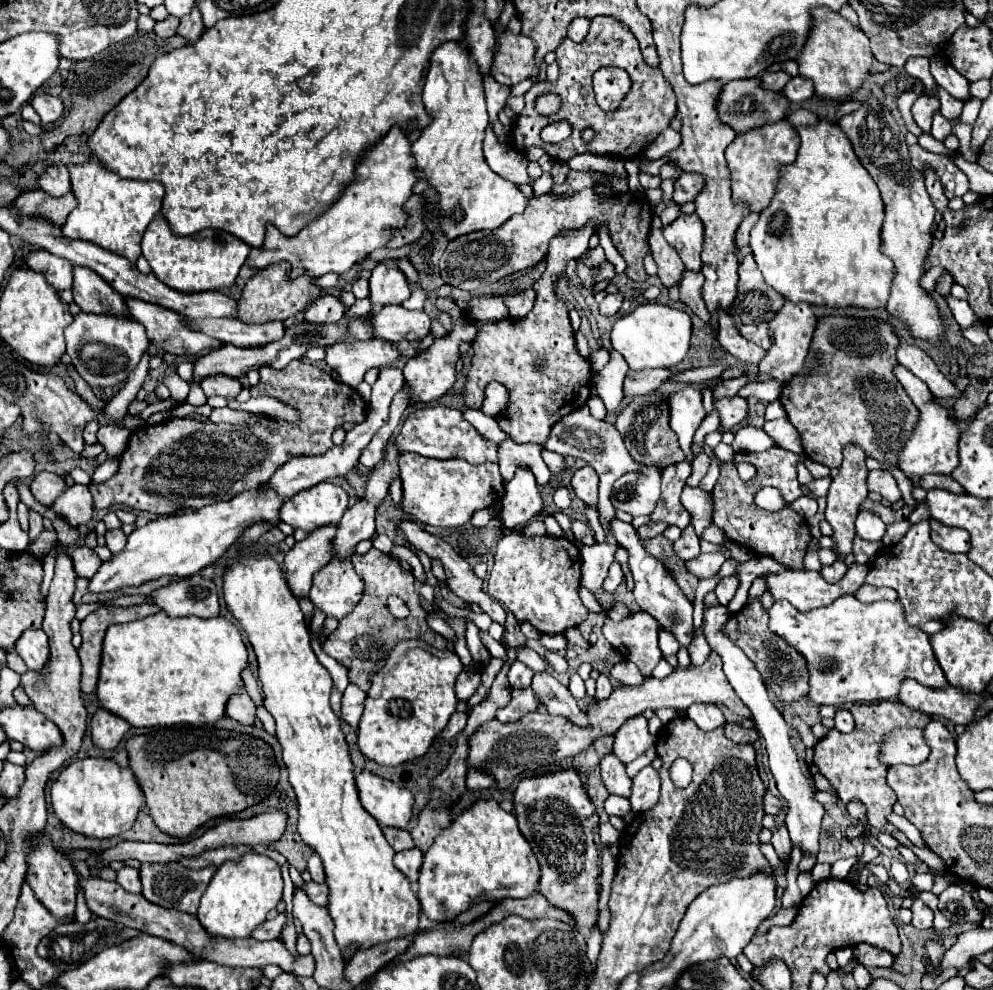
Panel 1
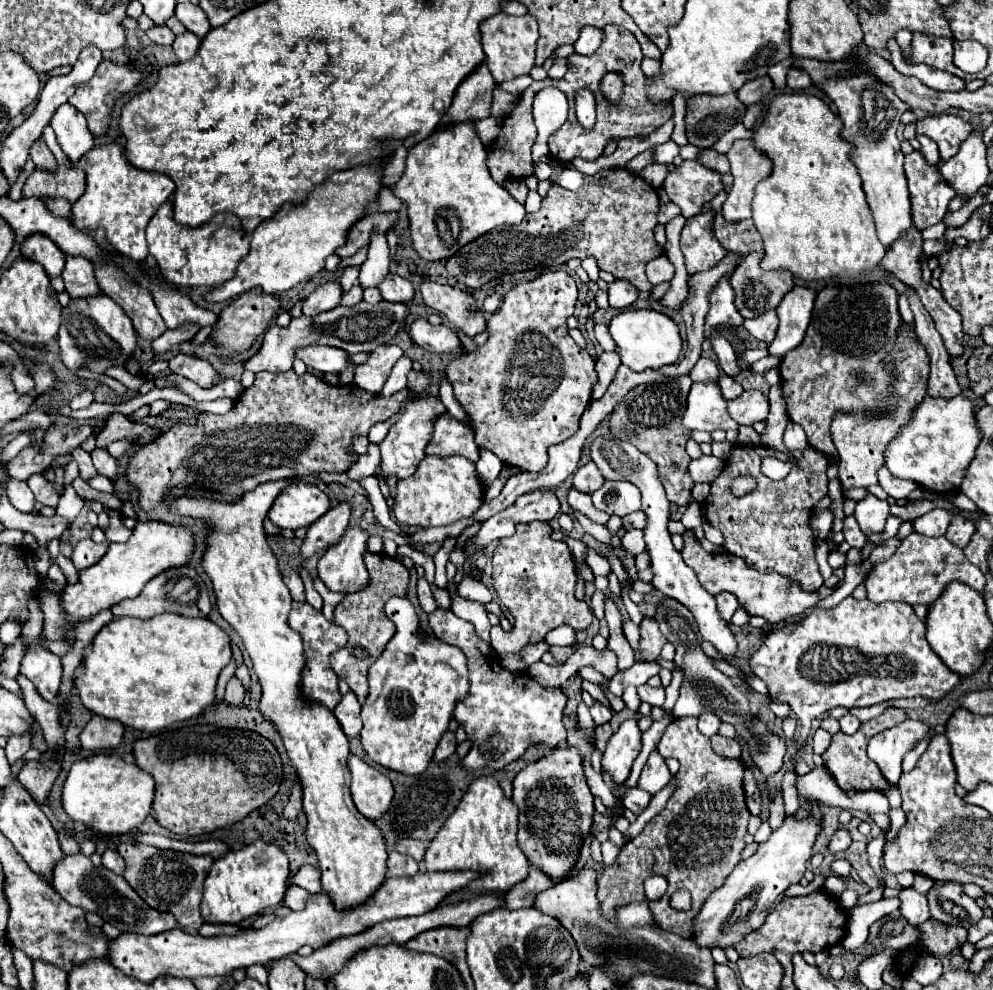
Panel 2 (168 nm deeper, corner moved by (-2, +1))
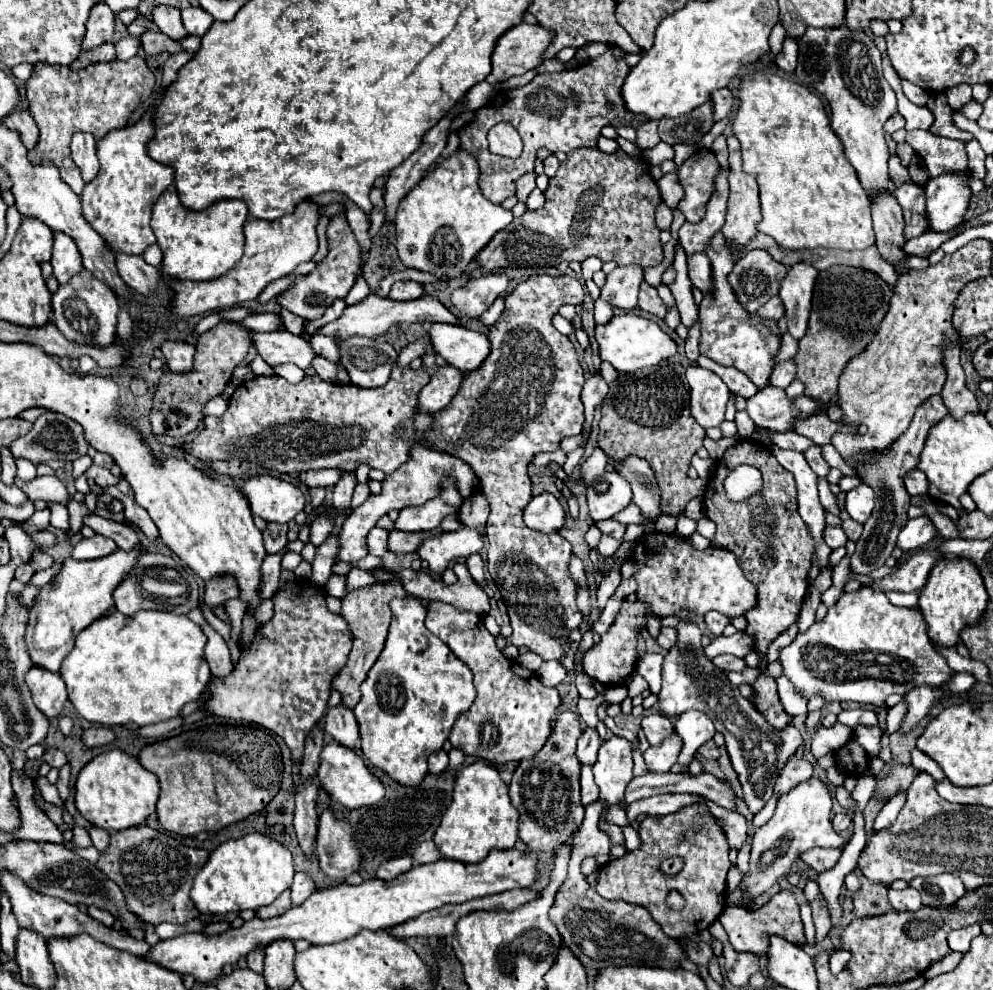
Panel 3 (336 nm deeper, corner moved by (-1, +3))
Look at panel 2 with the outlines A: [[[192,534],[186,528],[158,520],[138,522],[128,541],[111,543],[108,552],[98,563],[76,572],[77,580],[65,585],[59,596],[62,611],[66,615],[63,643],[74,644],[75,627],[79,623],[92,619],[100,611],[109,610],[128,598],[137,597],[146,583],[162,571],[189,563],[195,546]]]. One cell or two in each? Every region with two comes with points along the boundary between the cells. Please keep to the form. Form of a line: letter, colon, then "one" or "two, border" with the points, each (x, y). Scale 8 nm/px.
A: one

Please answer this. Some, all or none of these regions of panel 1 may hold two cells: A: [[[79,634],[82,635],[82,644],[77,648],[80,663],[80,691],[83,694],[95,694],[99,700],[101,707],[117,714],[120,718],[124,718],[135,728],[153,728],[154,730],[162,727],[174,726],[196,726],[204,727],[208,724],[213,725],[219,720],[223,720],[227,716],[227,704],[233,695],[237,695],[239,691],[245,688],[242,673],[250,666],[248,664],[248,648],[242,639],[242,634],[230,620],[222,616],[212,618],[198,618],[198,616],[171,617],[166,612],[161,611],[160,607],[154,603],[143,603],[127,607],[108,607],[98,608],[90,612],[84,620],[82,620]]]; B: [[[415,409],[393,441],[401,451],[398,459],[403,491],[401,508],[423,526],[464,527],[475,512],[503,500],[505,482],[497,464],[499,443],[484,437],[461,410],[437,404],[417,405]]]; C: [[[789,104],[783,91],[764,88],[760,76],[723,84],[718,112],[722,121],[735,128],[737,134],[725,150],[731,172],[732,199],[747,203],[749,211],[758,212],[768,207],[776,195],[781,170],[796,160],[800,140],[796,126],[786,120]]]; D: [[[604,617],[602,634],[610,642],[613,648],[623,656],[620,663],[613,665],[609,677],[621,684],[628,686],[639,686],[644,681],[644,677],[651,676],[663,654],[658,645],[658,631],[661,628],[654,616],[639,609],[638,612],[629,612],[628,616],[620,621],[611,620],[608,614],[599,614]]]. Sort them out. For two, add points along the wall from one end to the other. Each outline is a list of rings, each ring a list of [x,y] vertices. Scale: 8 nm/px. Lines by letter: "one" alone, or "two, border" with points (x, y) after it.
A: two, border (161, 611), (132, 621), (114, 623), (105, 631), (95, 693)
B: two, border (401, 453), (409, 450), (437, 459), (461, 458), (472, 464), (484, 461), (496, 463)
C: two, border (785, 119), (767, 122), (737, 134)
D: two, border (623, 659), (632, 662), (645, 676)

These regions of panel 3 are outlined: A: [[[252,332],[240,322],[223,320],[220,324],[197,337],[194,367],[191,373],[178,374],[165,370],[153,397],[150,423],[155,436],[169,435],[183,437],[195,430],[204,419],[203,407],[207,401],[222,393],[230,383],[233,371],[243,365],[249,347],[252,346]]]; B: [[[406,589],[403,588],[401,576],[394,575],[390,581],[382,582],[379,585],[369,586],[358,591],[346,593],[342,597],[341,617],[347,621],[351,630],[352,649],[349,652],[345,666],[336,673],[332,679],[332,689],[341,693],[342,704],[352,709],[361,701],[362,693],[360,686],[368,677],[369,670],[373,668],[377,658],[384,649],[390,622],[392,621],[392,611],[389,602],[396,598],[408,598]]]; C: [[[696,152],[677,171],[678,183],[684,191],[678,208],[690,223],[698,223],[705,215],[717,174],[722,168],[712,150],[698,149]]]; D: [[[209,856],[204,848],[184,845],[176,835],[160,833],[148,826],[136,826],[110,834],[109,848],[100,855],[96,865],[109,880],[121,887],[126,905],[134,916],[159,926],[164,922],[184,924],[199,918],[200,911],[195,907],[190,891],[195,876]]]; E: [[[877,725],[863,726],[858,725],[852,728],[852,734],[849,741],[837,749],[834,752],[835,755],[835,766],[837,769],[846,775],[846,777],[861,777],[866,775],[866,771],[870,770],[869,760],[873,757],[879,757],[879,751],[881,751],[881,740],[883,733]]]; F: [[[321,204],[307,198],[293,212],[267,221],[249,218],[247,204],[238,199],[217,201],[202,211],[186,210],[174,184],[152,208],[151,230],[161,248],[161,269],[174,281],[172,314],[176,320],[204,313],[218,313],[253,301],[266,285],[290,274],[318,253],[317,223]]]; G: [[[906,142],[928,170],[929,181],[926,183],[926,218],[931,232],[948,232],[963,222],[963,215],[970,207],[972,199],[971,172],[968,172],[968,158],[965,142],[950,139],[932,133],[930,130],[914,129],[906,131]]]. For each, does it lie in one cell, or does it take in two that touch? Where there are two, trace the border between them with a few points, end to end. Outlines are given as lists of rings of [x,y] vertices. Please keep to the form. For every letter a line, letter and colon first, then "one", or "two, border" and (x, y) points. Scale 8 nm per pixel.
A: one
B: one
C: one
D: one
E: two, border (853, 734), (856, 741), (870, 757)
F: two, border (249, 218), (243, 226), (242, 255), (227, 272), (212, 280), (174, 281)
G: two, border (967, 172), (963, 174), (959, 174), (956, 171), (942, 172), (929, 178)

